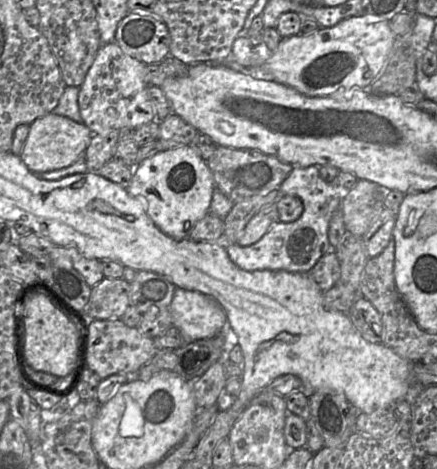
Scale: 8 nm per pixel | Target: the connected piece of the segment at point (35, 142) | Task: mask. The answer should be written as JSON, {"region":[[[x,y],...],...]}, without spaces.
{"region":[[[51,112],[30,124],[29,133],[20,153],[20,158],[33,173],[65,168],[84,154],[92,135],[92,132],[85,124],[76,123],[67,117]]]}

